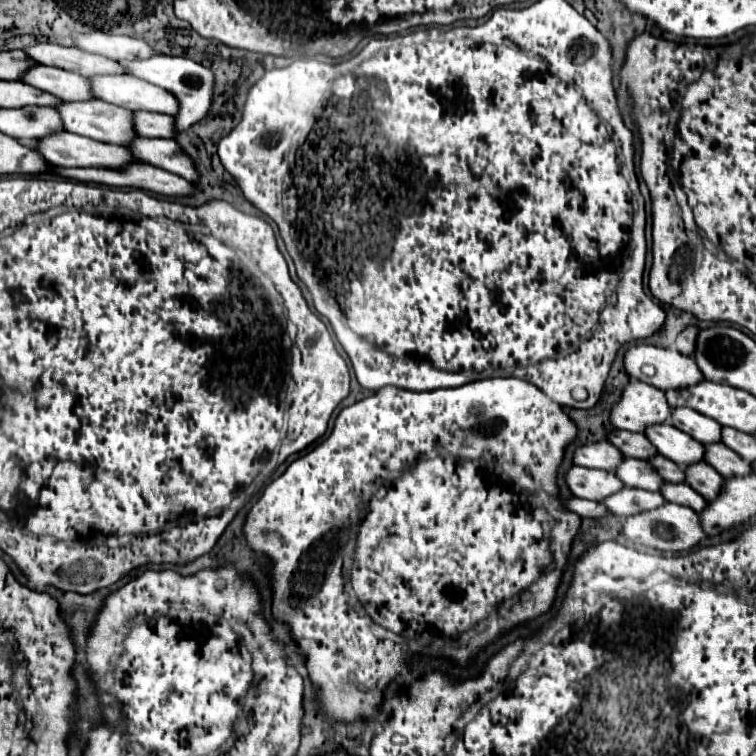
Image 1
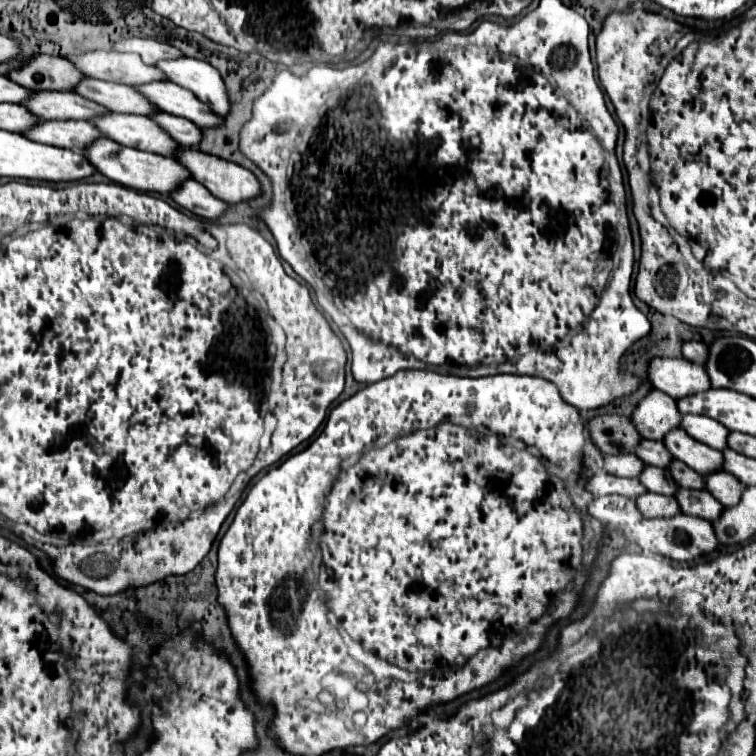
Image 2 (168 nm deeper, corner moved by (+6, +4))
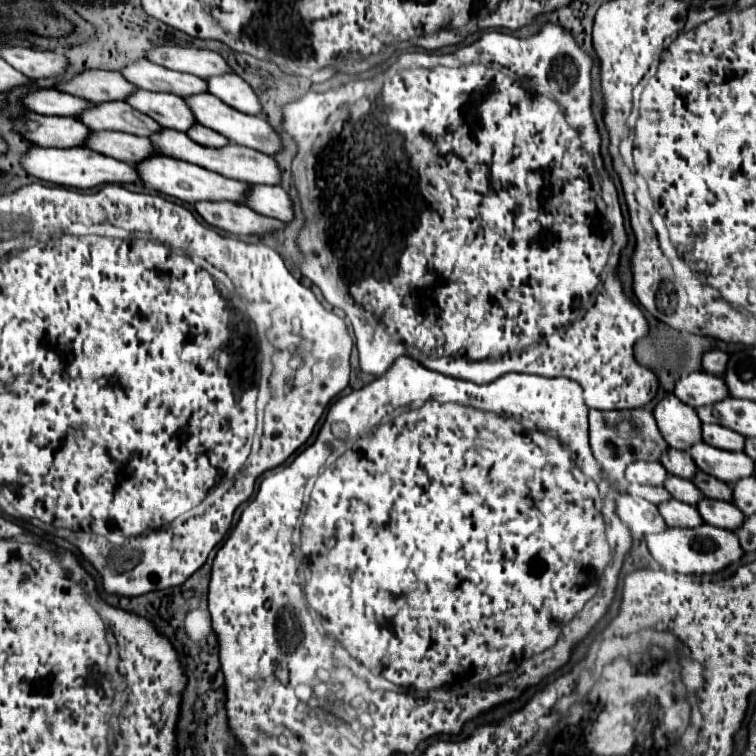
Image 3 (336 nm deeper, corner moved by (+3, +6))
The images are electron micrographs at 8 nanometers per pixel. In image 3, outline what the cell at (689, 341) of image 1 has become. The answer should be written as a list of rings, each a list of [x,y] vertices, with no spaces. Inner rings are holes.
[[[711,350],[703,356],[703,370],[713,376],[723,376],[723,372],[727,368],[727,360],[729,360],[729,356],[725,352]]]

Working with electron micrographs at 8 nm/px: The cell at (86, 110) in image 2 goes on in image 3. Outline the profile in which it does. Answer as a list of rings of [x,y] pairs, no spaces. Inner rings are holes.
[[[127,102],[95,104],[95,108],[81,114],[79,120],[93,132],[111,130],[111,132],[131,132],[135,136],[151,136],[155,128],[161,128],[155,120],[131,108]]]

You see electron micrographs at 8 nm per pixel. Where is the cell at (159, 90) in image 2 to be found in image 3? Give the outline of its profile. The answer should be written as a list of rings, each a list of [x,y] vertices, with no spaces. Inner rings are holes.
[[[211,94],[191,96],[191,98],[187,98],[187,104],[191,106],[191,110],[193,110],[195,118],[199,120],[199,124],[203,124],[203,126],[207,126],[207,128],[223,134],[231,142],[241,144],[241,146],[247,146],[247,148],[255,148],[257,152],[263,152],[267,156],[275,156],[279,152],[283,152],[283,144],[281,144],[279,134],[261,116],[243,114],[243,112],[239,112],[239,110],[223,104],[223,100],[219,100],[217,96],[211,96]]]

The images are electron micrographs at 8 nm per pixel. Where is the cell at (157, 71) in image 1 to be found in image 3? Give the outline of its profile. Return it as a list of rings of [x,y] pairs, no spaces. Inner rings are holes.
[[[237,74],[213,76],[207,80],[207,84],[209,84],[209,92],[213,96],[221,98],[231,108],[245,112],[245,114],[261,114],[259,96],[241,76],[237,76]]]

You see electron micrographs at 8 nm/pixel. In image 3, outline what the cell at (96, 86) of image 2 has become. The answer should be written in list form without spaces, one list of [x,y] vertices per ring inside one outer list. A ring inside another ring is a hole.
[[[137,90],[127,98],[127,104],[151,116],[163,128],[175,128],[177,132],[187,132],[187,128],[197,122],[191,108],[187,108],[187,102],[175,94]]]

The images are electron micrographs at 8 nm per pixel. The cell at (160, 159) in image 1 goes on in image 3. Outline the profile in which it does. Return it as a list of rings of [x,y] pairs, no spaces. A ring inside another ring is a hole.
[[[251,186],[243,204],[263,216],[277,218],[285,224],[293,220],[293,200],[281,186]]]

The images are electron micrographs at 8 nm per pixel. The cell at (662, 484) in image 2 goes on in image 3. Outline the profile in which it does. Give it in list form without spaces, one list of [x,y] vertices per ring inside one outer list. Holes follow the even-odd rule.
[[[669,476],[665,482],[665,488],[671,492],[671,496],[675,500],[681,500],[685,504],[699,504],[699,500],[703,498],[703,494],[699,492],[699,488],[695,488],[695,484],[691,484],[691,480],[683,480],[679,476]]]

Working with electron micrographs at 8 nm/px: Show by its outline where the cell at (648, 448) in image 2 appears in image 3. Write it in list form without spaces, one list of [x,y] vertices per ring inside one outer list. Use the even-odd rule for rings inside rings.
[[[669,448],[663,454],[661,464],[667,468],[669,474],[679,476],[679,478],[685,478],[685,480],[691,480],[691,476],[695,476],[695,472],[699,470],[687,452],[673,450],[673,448]]]

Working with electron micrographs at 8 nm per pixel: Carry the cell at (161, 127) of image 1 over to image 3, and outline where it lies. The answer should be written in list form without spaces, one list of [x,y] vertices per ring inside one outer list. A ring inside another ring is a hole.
[[[195,124],[195,126],[187,132],[187,136],[191,136],[191,140],[195,140],[197,144],[211,146],[211,148],[221,148],[221,146],[225,146],[225,144],[229,142],[225,136],[217,134],[217,132],[211,130],[211,128],[205,128],[205,126],[201,126],[201,124]]]

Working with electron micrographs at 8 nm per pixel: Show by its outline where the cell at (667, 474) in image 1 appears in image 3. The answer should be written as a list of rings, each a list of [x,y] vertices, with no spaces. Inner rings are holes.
[[[697,472],[697,476],[693,478],[693,484],[703,492],[703,496],[713,498],[713,500],[723,500],[723,502],[731,502],[731,486],[709,476],[705,472]]]

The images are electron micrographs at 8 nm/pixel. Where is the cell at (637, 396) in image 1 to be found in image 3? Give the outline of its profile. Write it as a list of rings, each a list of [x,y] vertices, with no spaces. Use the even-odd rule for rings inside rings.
[[[673,394],[665,396],[653,410],[659,430],[667,444],[675,450],[689,450],[691,444],[703,442],[701,420],[695,408],[679,402]]]

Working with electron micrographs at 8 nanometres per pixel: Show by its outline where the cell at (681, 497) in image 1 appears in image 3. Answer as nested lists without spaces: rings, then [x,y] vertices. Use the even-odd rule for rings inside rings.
[[[703,498],[697,504],[697,510],[707,524],[725,530],[735,530],[739,528],[739,524],[743,524],[743,520],[747,520],[745,514],[739,512],[739,508],[735,508],[735,504],[725,504],[711,498]]]

